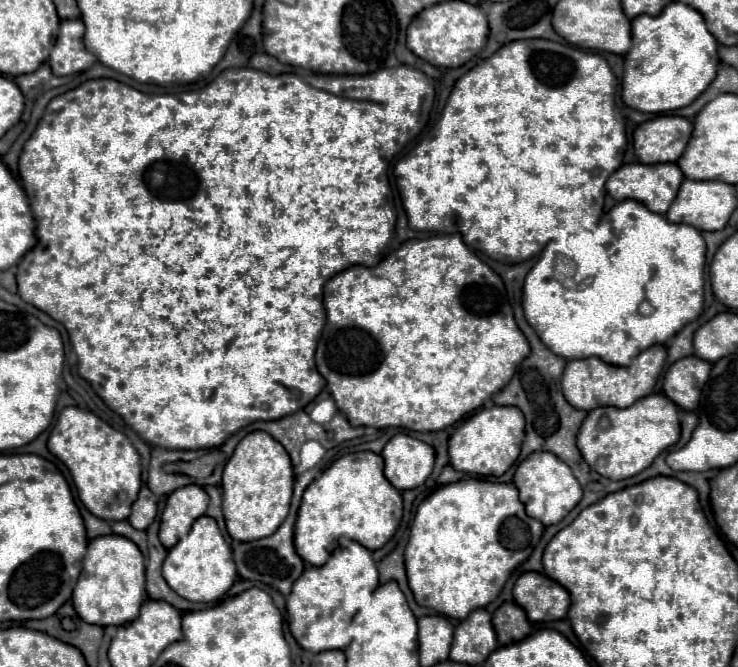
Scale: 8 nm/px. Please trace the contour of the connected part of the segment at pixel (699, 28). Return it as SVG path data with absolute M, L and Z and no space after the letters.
M669 2L661 14L649 16L641 14L633 18L631 22L631 40L633 46L625 54L625 72L623 72L623 102L639 112L647 114L661 114L661 112L671 112L683 106L689 106L715 78L717 66L719 66L719 56L717 56L717 40L713 34L707 30L703 16L695 10L689 8L687 4L681 2Z

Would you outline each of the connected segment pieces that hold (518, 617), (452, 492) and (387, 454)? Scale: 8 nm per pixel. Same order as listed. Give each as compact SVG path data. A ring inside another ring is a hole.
M505 602L495 610L493 626L495 626L497 640L501 646L519 642L531 632L531 624L525 616L525 610L517 608L515 602Z
M465 478L441 486L419 504L411 526L409 544L405 548L407 578L417 604L433 608L443 616L465 620L471 610L485 608L499 596L509 574L531 556L543 530L545 526L539 520L527 516L525 506L519 500L519 492L513 484Z
M395 434L381 456L385 458L385 476L397 490L421 486L435 464L435 450L407 434Z

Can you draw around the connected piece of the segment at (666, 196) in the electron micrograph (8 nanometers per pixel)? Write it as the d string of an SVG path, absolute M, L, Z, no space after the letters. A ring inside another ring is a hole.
M633 162L633 164L625 164L617 172L613 172L609 176L605 188L615 200L631 198L631 200L643 202L651 212L665 214L669 210L671 202L675 200L683 178L685 176L683 176L683 172L679 170L677 164L641 164L641 162Z

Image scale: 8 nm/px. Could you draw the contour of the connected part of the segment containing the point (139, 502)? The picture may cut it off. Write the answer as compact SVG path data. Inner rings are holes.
M141 486L141 492L131 508L129 524L137 530L147 530L147 526L155 520L155 516L157 516L157 498L153 496L153 492L149 492L147 486Z

